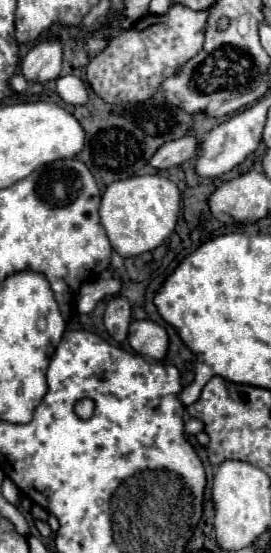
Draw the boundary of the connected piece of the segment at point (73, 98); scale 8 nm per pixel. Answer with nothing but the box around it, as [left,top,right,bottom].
[56,76,88,104]

